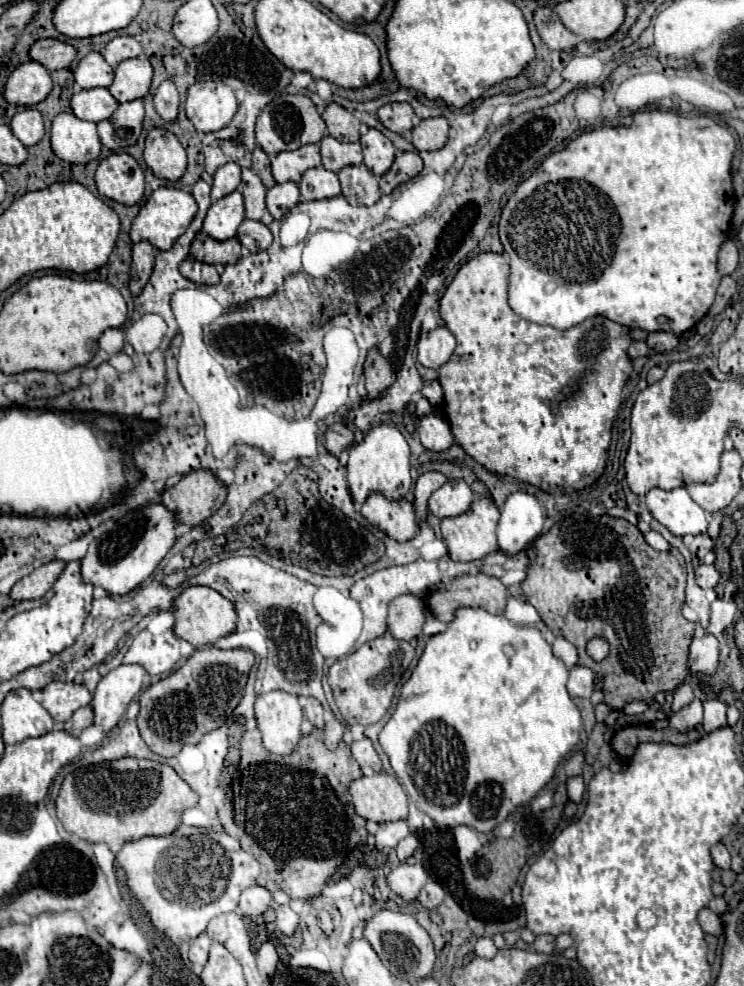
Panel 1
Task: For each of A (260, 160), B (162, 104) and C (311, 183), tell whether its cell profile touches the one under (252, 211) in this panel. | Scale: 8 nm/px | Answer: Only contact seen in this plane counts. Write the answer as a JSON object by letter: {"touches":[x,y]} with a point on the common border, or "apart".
{"A":{"touches":[259,178]},"B":"apart","C":"apart"}

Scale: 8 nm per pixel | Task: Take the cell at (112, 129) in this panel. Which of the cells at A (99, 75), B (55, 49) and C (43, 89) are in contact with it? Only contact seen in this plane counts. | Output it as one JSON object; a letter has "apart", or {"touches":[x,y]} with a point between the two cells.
{"A":"apart","B":"apart","C":"apart"}

